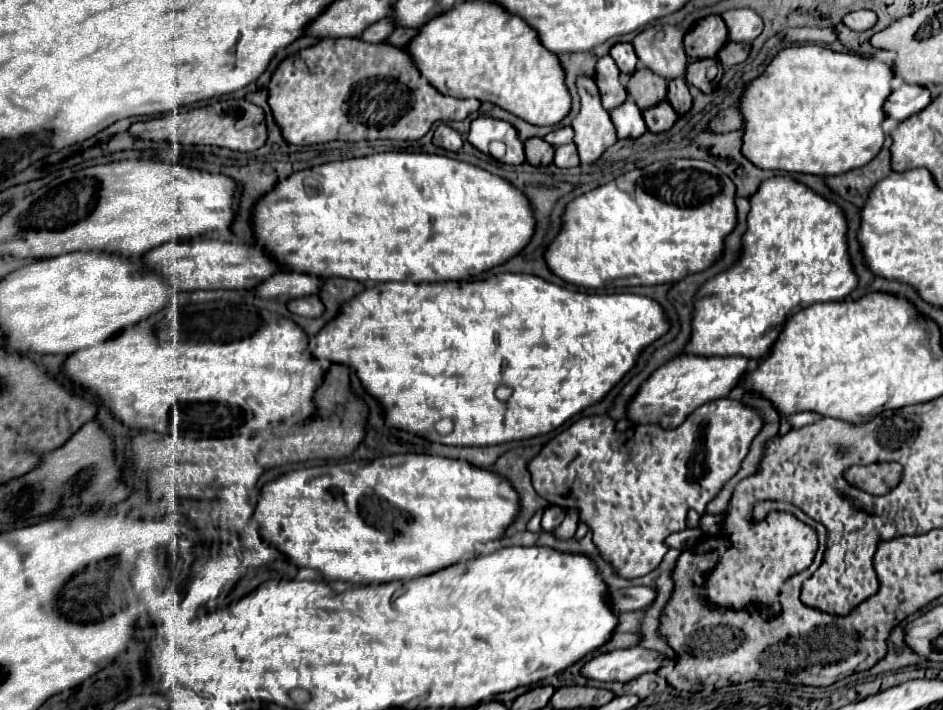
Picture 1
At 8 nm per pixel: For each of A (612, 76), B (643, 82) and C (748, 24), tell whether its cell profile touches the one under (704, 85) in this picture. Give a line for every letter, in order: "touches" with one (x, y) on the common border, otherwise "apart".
A: apart
B: apart
C: apart

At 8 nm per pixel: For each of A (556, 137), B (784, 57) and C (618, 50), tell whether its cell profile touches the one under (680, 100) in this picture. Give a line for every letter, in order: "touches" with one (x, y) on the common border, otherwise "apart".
A: apart
B: apart
C: apart

